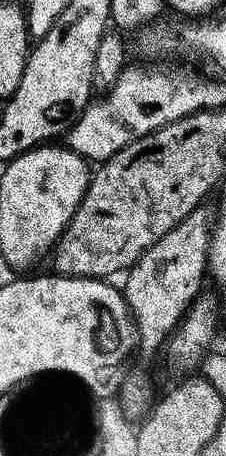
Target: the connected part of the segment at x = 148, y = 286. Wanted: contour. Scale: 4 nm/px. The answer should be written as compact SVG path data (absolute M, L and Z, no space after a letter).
M204 209L192 211L185 219L174 225L160 240L137 257L136 262L123 276L124 300L136 322L139 350L152 355L163 348L165 339L179 325L185 311L201 294L208 263L208 240L210 238L210 215Z

